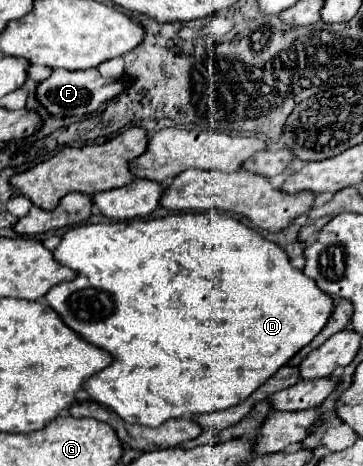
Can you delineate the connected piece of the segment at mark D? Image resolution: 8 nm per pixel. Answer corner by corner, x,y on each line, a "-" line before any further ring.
215,210
207,212
183,212
183,214
169,214
163,218
147,218
147,220
127,220
127,222
101,222
101,224
81,224
73,226
65,232
61,244
53,252
57,262
63,266
69,266
71,270
77,270
77,278
71,282
63,282
53,286
47,292
47,302
57,310
57,314
69,324
71,330
75,330
81,338
87,342
107,350
113,354
113,364
105,370
97,372
85,382
85,390
89,396
107,406
109,410
117,412
125,422
129,424
141,424
141,426
159,426
171,418
185,418
185,416
197,416
205,412
217,412
231,408
235,404
241,404
251,396
253,390
257,390
269,376
273,376
281,366
285,366
303,346
307,346
327,324
335,304
331,296
325,296
313,284
311,278
303,274
303,270
293,268
289,262
289,256
285,250
269,240
265,240
259,232
245,226
243,222
235,220
229,214
221,214

